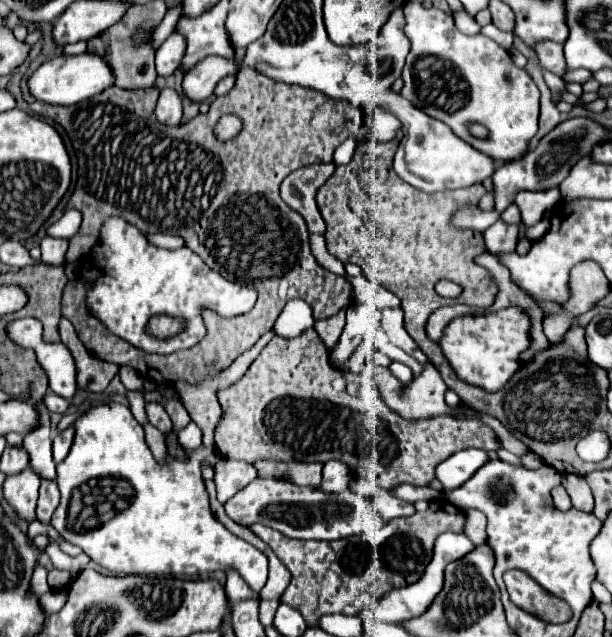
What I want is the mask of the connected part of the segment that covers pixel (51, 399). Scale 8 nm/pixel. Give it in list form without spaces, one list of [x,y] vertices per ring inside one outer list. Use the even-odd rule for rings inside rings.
[[[51,392],[51,394],[45,394],[43,402],[45,402],[45,406],[49,408],[49,412],[59,412],[59,414],[63,414],[63,412],[69,408],[69,402],[63,400],[61,396],[55,396],[53,392]]]

